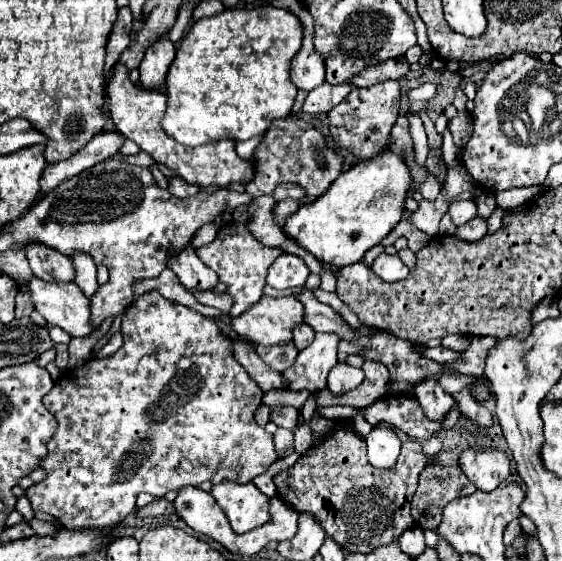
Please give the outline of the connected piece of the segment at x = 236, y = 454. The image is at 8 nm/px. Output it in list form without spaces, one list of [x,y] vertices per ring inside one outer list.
[[[153,290],[131,304],[123,316],[121,334],[123,346],[115,354],[65,370],[43,398],[59,426],[47,442],[47,456],[41,462],[47,478],[27,488],[27,498],[33,510],[55,516],[69,530],[89,528],[75,524],[119,524],[135,510],[135,498],[141,492],[161,498],[169,490],[197,486],[205,480],[247,484],[277,460],[273,436],[253,418],[263,390],[233,358],[231,342],[211,318],[165,300]]]

